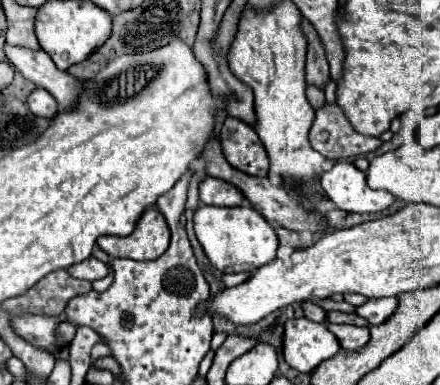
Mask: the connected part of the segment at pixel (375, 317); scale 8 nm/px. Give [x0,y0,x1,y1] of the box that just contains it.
[355,298,397,324]

